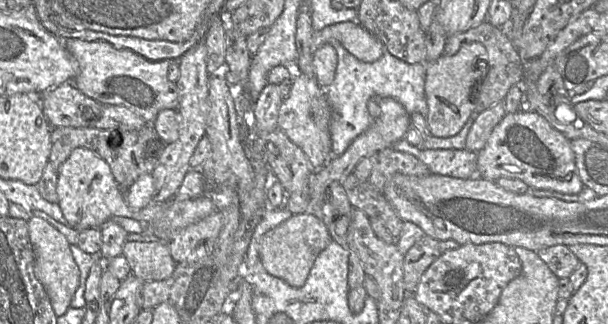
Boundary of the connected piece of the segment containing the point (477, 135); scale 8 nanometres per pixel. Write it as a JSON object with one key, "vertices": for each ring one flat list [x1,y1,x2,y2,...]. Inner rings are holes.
{"vertices":[[498,102,478,114,468,131,465,149,472,152,483,149,492,130,505,115,503,102]]}

